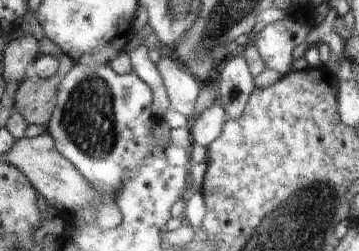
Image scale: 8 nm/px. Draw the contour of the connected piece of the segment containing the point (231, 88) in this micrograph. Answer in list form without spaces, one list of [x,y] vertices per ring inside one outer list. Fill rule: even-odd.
[[[238,52],[219,67],[215,85],[219,88],[215,104],[223,106],[227,119],[238,119],[255,88],[247,62]]]

